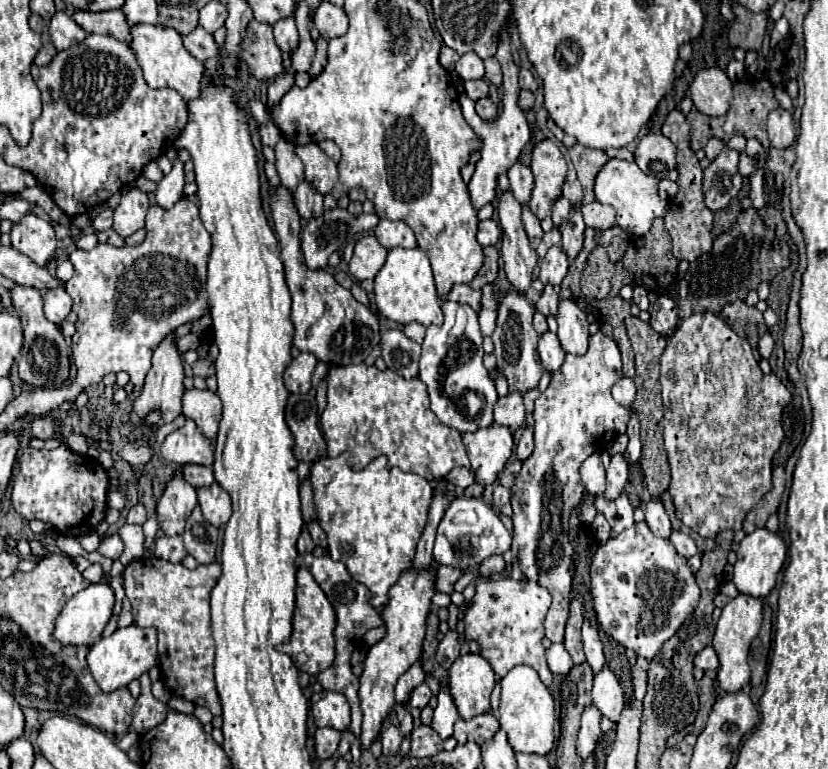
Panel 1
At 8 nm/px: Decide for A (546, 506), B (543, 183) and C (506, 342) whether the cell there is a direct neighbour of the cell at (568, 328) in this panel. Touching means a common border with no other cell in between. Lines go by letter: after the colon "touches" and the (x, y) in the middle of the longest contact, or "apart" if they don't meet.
A: touches (584, 353)
B: apart
C: apart

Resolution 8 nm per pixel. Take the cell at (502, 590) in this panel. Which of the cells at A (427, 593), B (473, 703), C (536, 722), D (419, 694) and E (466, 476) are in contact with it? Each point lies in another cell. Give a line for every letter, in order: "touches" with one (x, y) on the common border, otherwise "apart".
A: apart
B: touches (488, 664)
C: touches (532, 668)
D: apart
E: apart

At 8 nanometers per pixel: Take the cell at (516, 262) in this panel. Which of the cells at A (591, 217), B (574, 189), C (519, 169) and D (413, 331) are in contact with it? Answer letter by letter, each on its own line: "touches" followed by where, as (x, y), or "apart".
A: apart
B: apart
C: touches (514, 197)
D: apart

